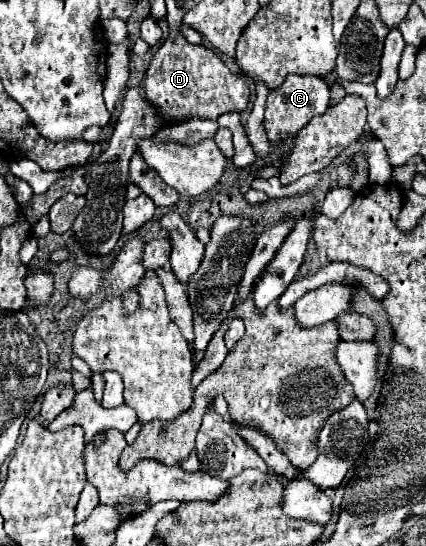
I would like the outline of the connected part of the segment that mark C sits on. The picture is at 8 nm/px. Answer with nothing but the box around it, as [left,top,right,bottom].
[264,74,330,144]

